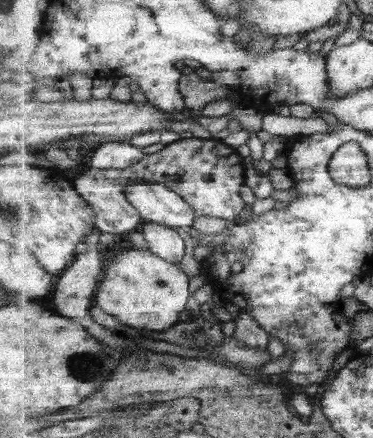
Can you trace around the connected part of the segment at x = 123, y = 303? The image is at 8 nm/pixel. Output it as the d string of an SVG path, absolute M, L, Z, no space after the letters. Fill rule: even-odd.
M130 245L103 270L95 304L130 328L164 331L176 325L186 310L190 300L190 279L176 263Z

